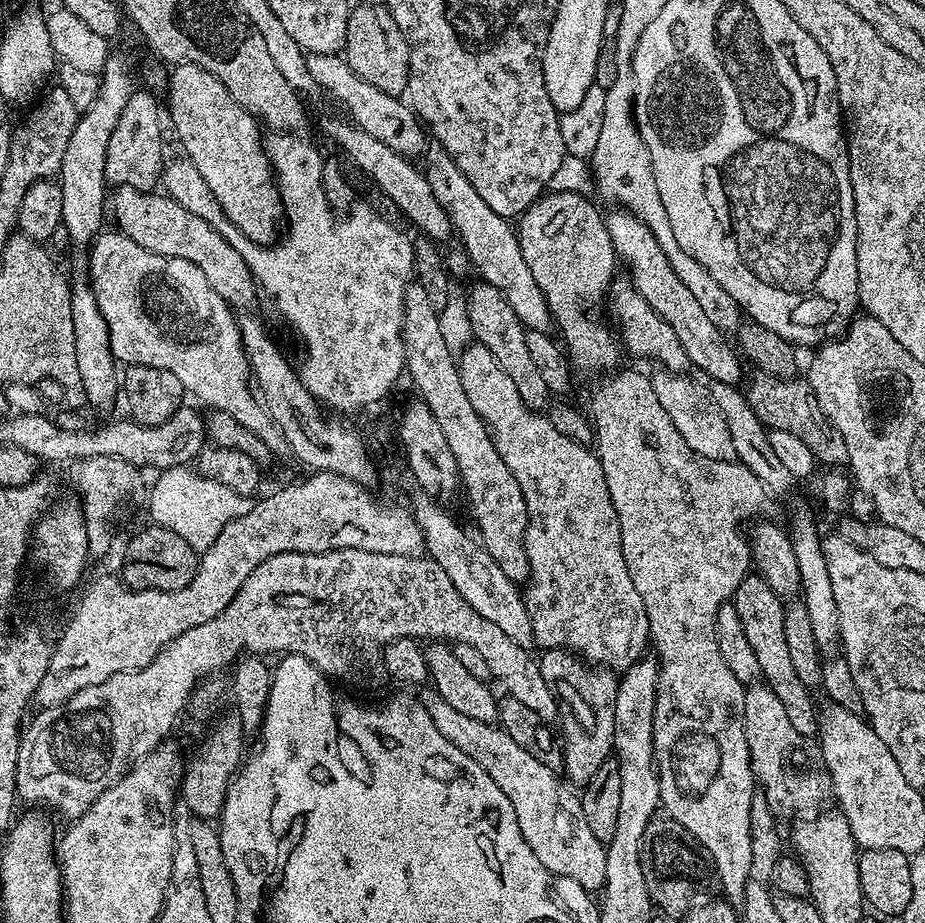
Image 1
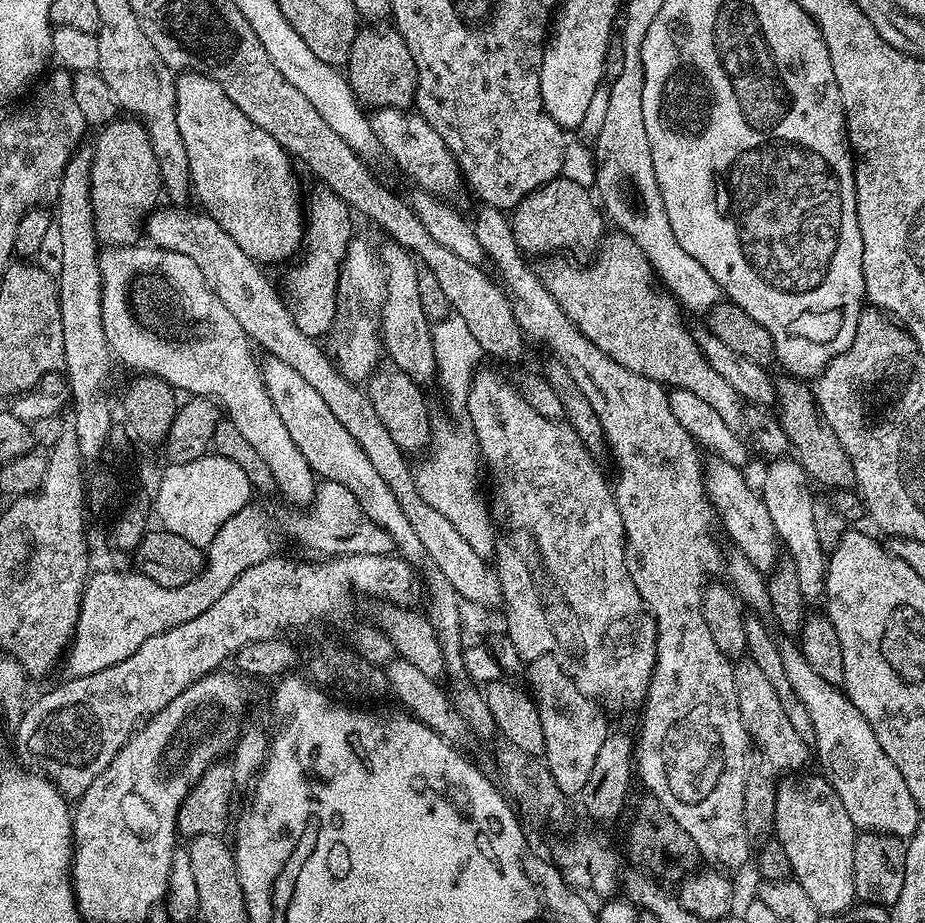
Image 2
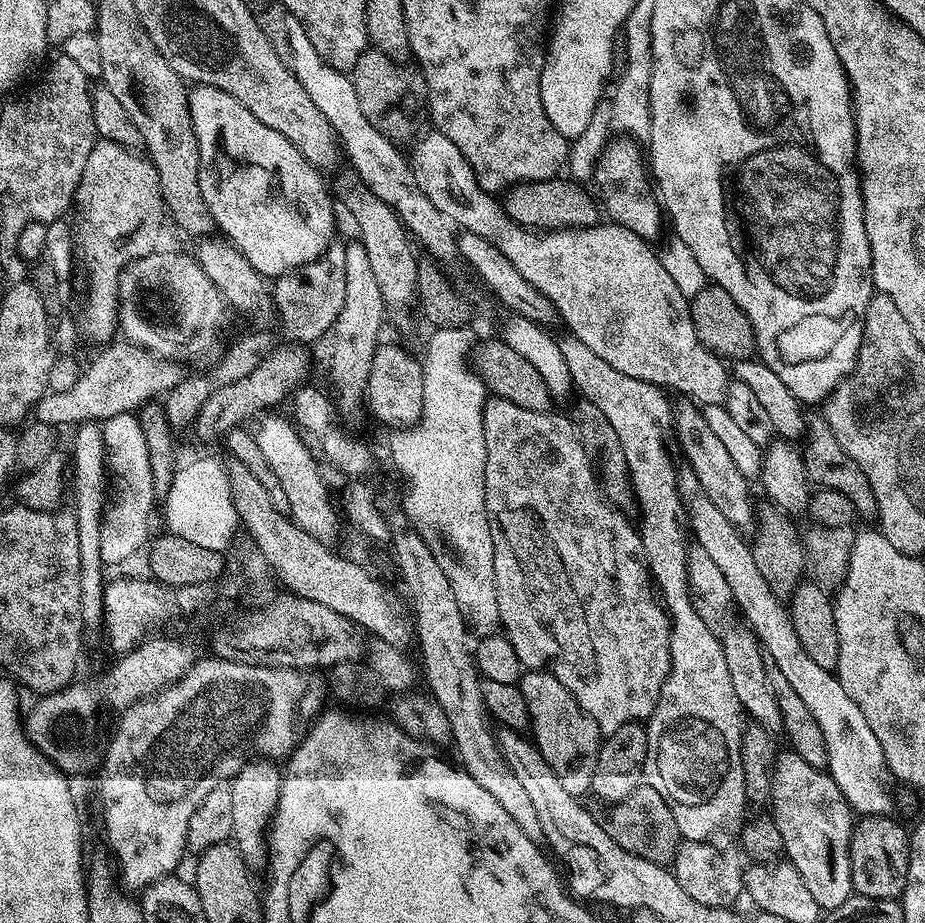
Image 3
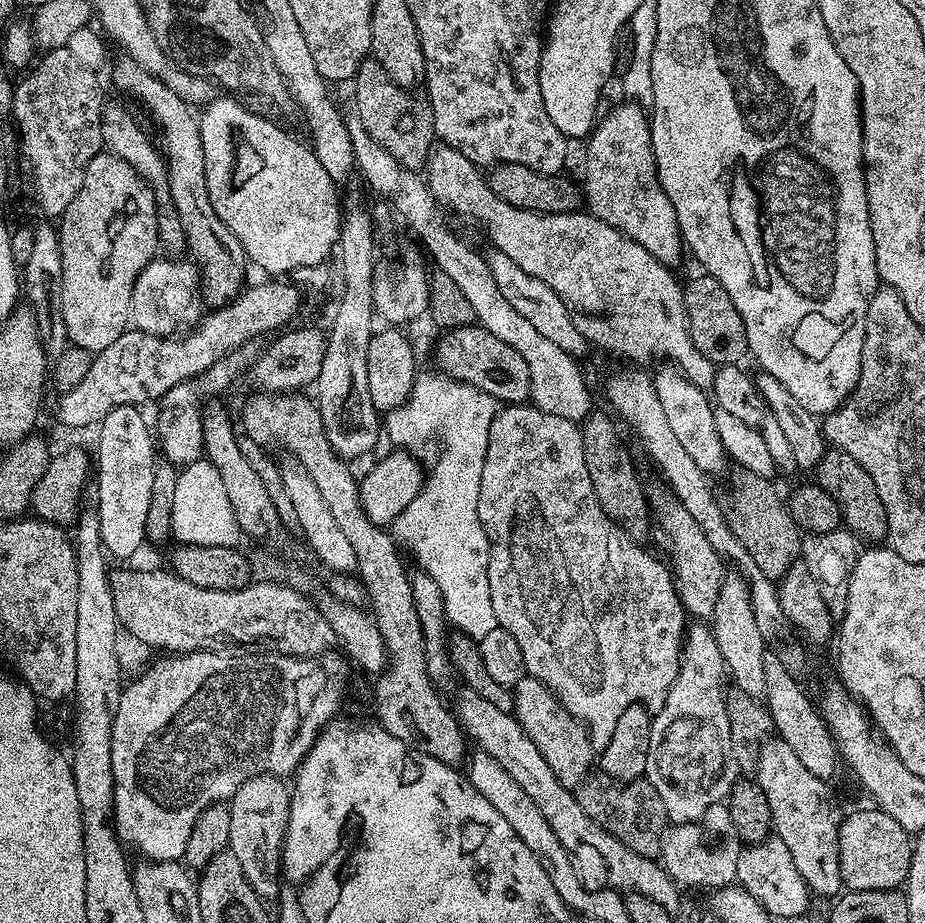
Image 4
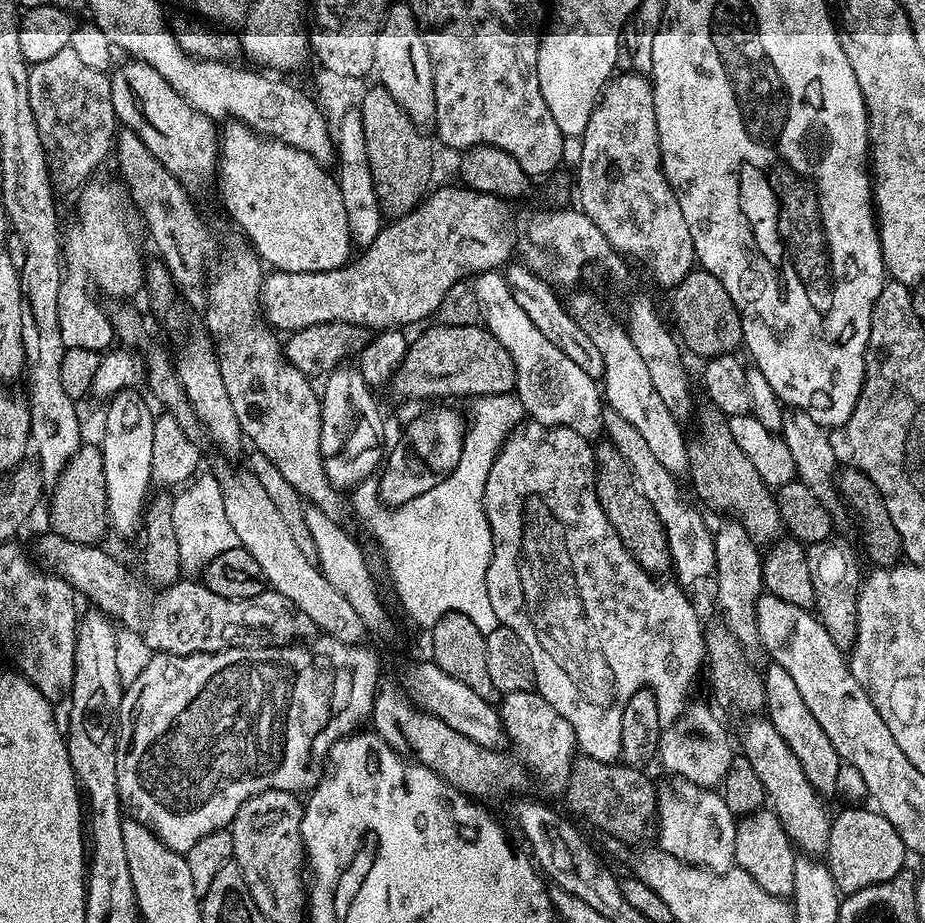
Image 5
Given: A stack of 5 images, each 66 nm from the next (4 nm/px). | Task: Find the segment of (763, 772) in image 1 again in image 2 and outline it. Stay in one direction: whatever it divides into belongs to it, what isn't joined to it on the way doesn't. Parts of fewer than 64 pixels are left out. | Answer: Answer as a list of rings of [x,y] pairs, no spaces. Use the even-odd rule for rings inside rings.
[[[744,658],[734,667],[734,690],[738,690],[738,710],[742,714],[742,722],[747,730],[751,743],[760,747],[760,752],[765,756],[767,763],[777,773],[796,774],[800,768],[810,760],[810,746],[790,726],[790,718],[786,718],[786,710],[780,701],[778,690],[766,678],[766,673],[756,665],[755,659]]]

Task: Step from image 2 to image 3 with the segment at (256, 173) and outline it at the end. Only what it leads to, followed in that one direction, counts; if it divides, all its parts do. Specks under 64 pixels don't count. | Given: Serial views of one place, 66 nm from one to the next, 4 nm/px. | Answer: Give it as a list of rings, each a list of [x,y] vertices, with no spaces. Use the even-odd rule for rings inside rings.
[[[196,84],[188,93],[188,110],[190,122],[198,142],[198,154],[200,155],[198,186],[202,186],[202,198],[206,201],[206,210],[210,210],[213,225],[217,229],[221,228],[224,231],[221,232],[223,239],[233,244],[244,255],[246,262],[250,262],[250,266],[254,266],[254,270],[258,270],[258,274],[265,278],[281,276],[298,266],[309,264],[311,260],[319,257],[320,253],[327,248],[333,239],[332,230],[336,220],[336,212],[332,209],[332,206],[334,207],[334,197],[330,191],[329,181],[327,179],[324,181],[320,177],[323,176],[321,169],[315,168],[310,161],[304,158],[297,146],[290,142],[289,138],[283,137],[278,131],[263,125],[246,106],[242,106],[241,102],[238,102],[237,98],[232,98],[230,94],[224,93],[214,86]]]

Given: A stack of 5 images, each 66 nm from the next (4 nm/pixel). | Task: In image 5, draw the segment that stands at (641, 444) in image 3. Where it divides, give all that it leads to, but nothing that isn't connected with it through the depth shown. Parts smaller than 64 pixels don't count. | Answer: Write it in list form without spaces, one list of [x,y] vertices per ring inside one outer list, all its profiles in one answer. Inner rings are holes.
[[[689,703],[682,715],[660,733],[658,760],[664,763],[665,770],[673,772],[680,780],[698,785],[699,788],[715,789],[727,774],[733,755],[734,749],[728,741],[727,730],[704,704]]]

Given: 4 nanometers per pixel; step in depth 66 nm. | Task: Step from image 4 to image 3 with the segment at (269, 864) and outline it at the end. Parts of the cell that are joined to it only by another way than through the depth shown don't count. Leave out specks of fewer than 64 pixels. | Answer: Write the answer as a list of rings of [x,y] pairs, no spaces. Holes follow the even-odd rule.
[[[252,758],[243,764],[238,774],[230,781],[232,789],[230,799],[234,813],[230,840],[242,854],[249,870],[263,869],[268,859],[266,826],[271,825],[272,815],[276,812],[276,802],[280,797],[281,775],[281,769],[273,761]]]

